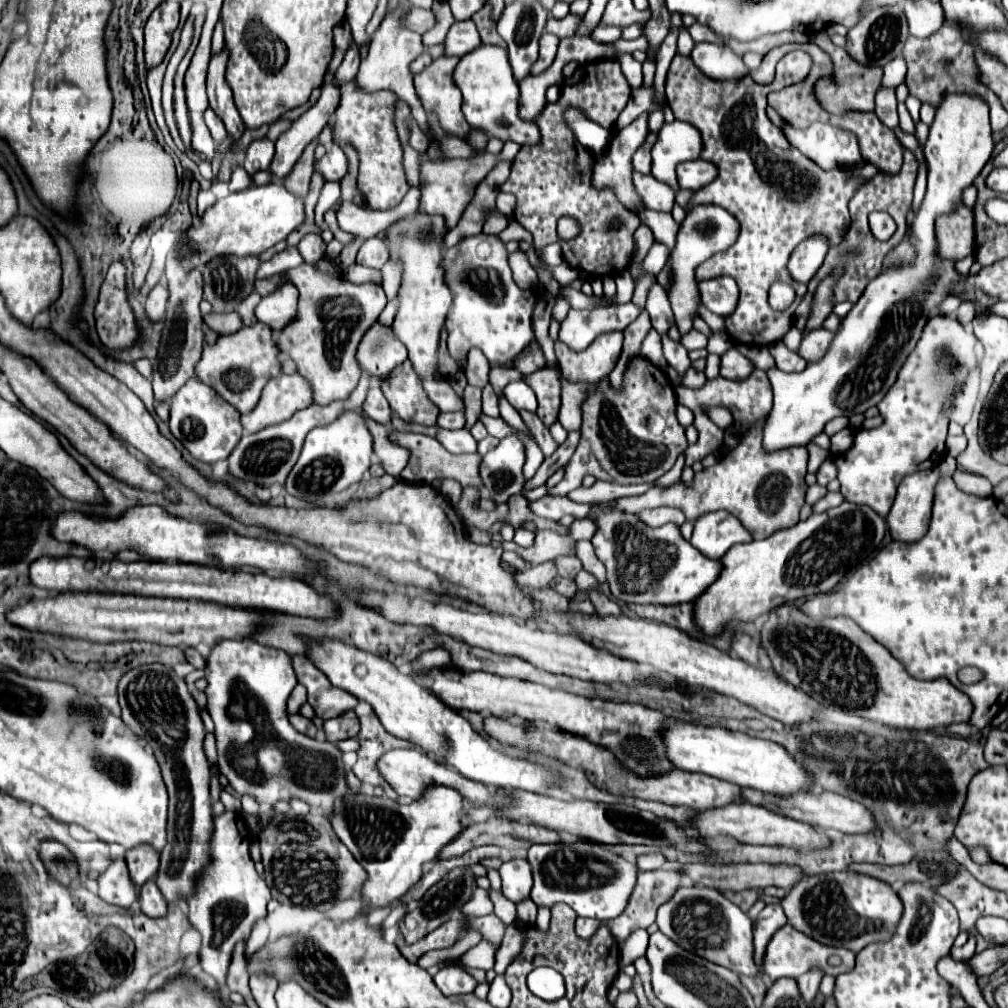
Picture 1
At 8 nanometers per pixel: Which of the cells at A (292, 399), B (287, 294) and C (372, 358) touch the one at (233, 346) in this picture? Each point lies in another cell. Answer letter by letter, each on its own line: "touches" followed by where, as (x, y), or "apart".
A: touches (261, 394)
B: touches (267, 325)
C: apart

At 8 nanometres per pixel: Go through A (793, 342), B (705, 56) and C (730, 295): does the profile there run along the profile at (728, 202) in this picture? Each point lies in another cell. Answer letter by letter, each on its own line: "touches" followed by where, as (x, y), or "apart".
A: touches (787, 332)
B: touches (713, 77)
C: touches (736, 284)

